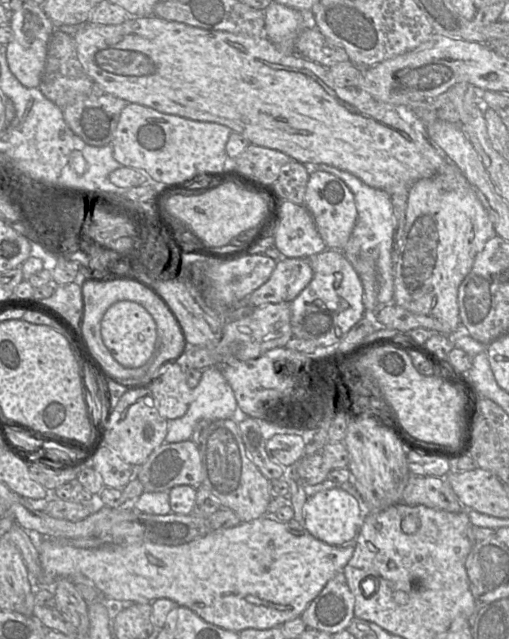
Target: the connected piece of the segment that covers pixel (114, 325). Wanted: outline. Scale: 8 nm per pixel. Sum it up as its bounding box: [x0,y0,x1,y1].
[101,301,157,368]

